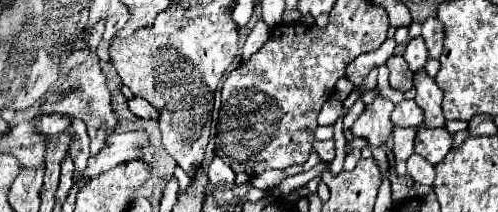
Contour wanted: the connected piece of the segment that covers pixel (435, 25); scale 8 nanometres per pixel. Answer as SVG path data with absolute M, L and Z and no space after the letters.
M429 17L423 21L423 39L427 43L427 49L429 49L429 57L439 57L441 55L441 49L443 49L443 25L437 17Z

